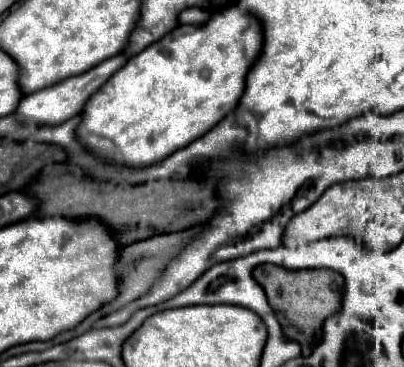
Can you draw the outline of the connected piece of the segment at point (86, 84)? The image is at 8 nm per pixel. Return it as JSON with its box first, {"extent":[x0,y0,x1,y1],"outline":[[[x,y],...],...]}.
{"extent":[16,54,128,124],"outline":[[[116,54],[114,58],[108,58],[108,60],[100,62],[98,66],[90,68],[90,70],[84,72],[84,74],[72,76],[72,78],[64,78],[64,80],[60,80],[60,82],[44,88],[44,90],[32,92],[32,94],[28,94],[28,96],[22,98],[22,102],[18,104],[16,112],[22,112],[22,120],[38,120],[38,124],[62,124],[64,120],[70,120],[70,118],[78,116],[78,114],[84,110],[88,98],[90,98],[116,70],[120,70],[120,68],[126,64],[126,60],[128,60],[128,56]]]}

